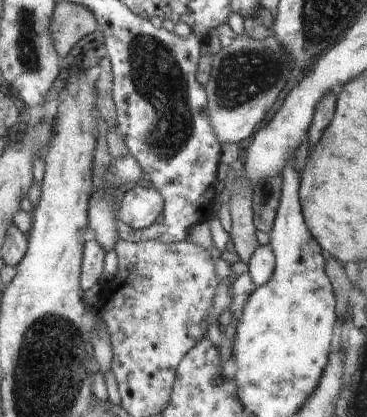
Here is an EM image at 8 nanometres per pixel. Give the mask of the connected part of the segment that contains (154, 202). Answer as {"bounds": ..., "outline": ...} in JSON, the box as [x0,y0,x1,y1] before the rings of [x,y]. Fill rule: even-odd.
{"bounds":[118,184,163,228],"outline":[[[139,184],[129,187],[119,204],[118,216],[130,228],[148,228],[163,211],[163,198],[153,186],[147,188]]]}

